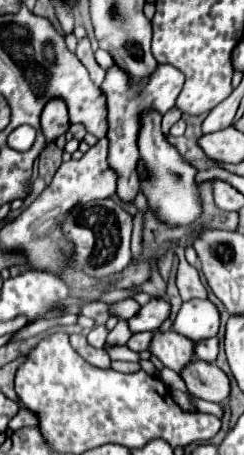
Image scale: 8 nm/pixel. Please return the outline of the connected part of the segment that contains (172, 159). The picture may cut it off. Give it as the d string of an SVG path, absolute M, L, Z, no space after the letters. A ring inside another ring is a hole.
M153 109L141 113L141 131L137 135L137 145L141 159L147 165L147 177L141 183L141 189L149 201L149 207L157 213L157 217L163 223L171 223L171 225L193 223L201 215L201 201L195 183L197 169L189 161L185 161L179 155L179 151L161 133L161 113Z

